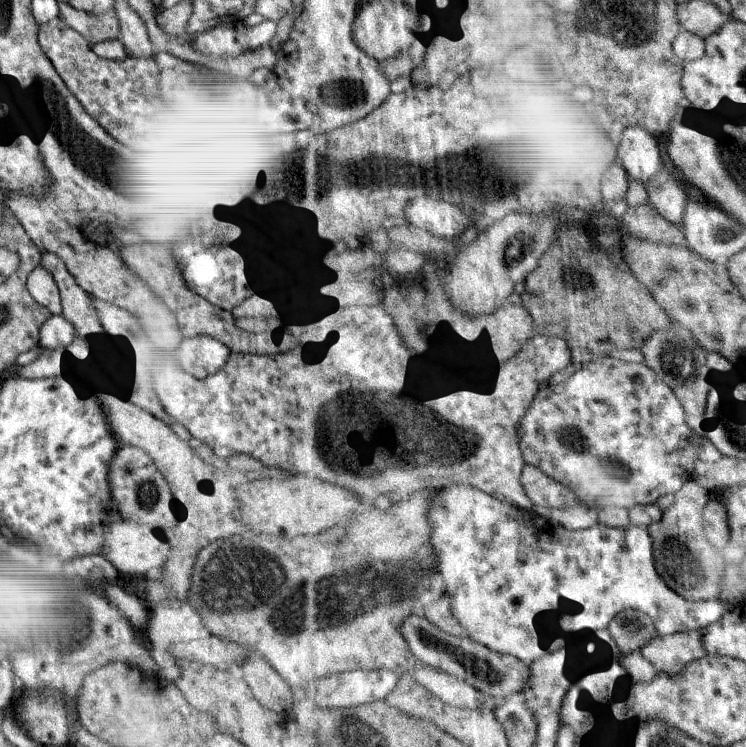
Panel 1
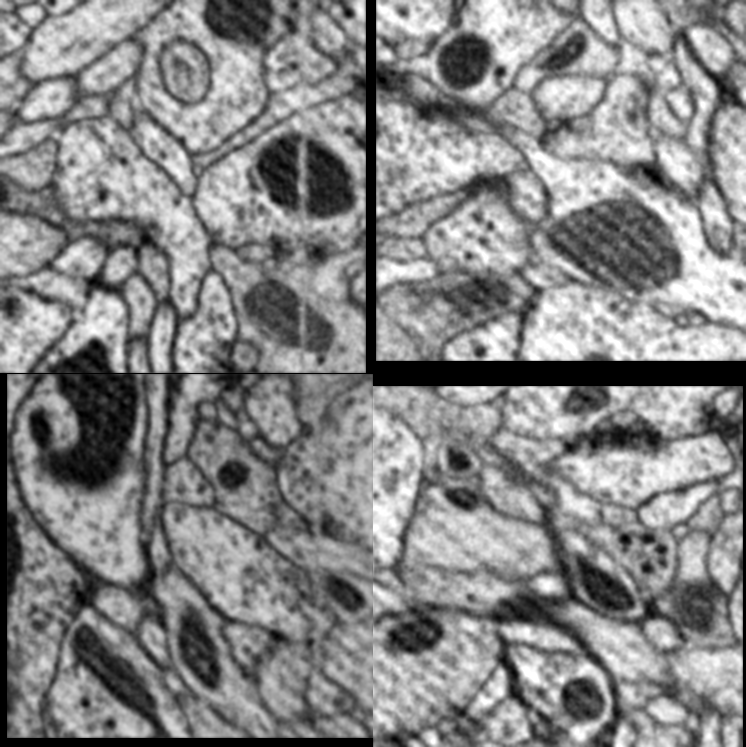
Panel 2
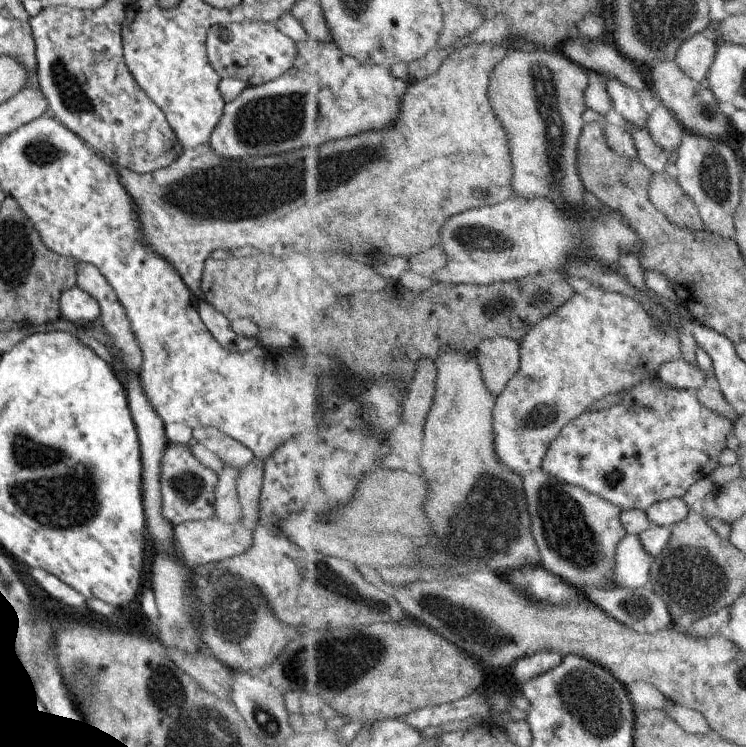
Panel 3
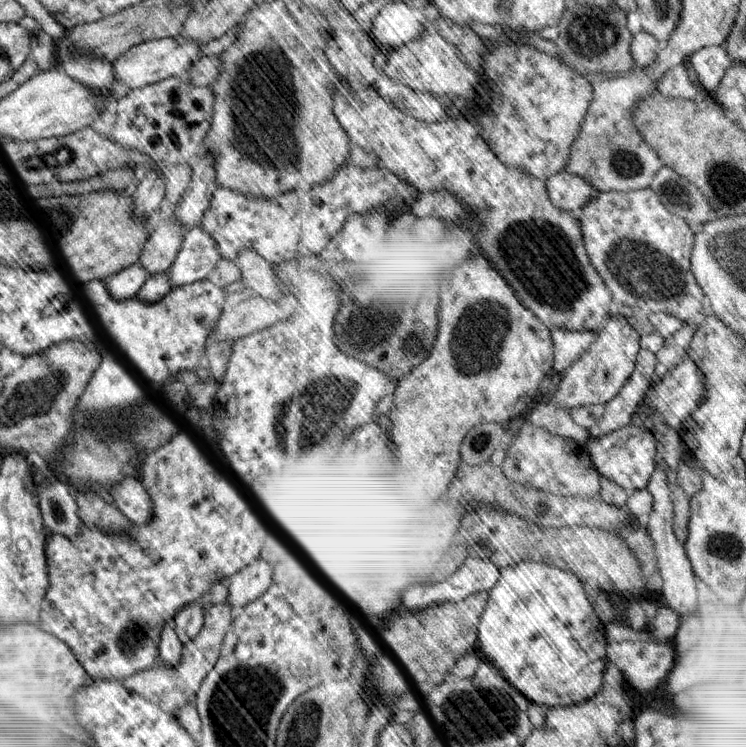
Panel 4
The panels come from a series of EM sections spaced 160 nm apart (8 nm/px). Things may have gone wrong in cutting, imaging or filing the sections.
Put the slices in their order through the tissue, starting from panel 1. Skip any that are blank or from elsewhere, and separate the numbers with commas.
1, 3, 2, 4

